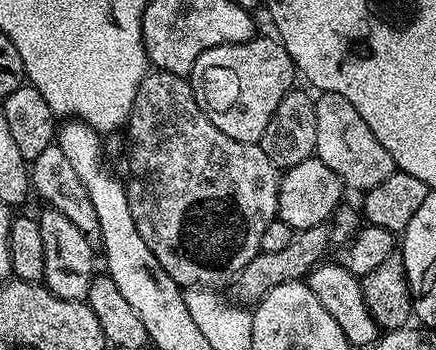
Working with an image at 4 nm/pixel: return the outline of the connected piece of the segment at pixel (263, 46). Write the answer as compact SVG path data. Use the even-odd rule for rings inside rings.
M258 34L253 40L246 40L243 44L221 44L215 48L204 48L188 77L190 85L194 87L194 97L200 110L208 114L216 130L224 130L224 134L228 134L228 138L236 138L236 142L259 143L272 114L276 114L276 106L280 106L284 94L295 87L296 69L292 58L281 40L270 36Z

